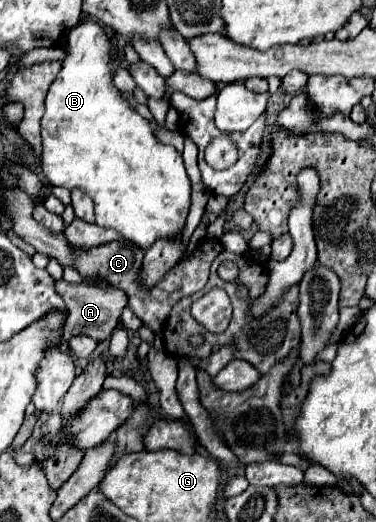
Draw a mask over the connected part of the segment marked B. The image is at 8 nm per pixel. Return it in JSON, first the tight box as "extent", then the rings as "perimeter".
{"extent":[41,20,191,250],"perimeter":[[[81,20],[77,28],[67,32],[65,54],[63,68],[49,88],[45,116],[41,120],[41,168],[47,182],[51,186],[83,190],[95,204],[97,226],[117,230],[123,238],[133,240],[133,244],[143,250],[147,250],[157,238],[171,238],[179,234],[185,226],[191,204],[191,180],[185,172],[181,154],[173,146],[157,142],[149,122],[137,114],[135,106],[129,104],[113,84],[115,62],[109,36],[95,20]]]}

